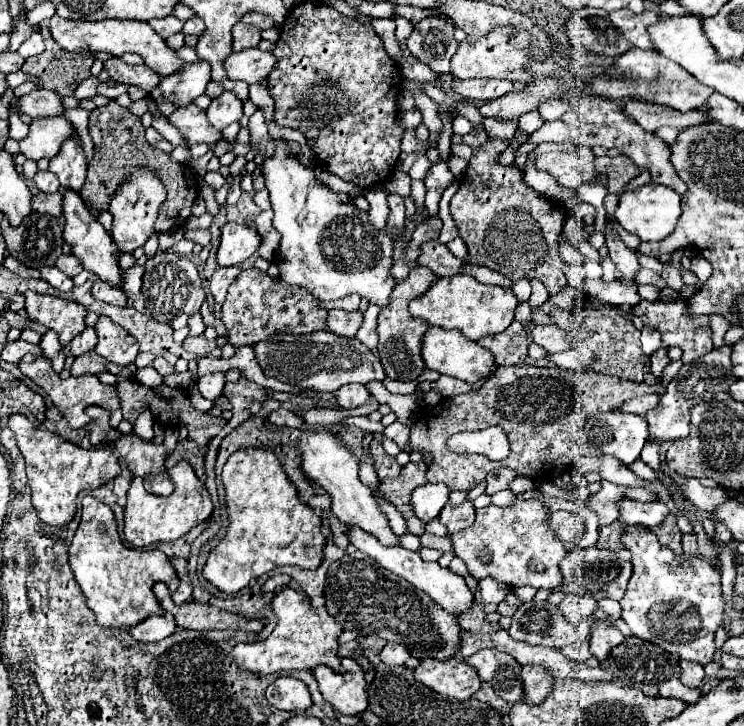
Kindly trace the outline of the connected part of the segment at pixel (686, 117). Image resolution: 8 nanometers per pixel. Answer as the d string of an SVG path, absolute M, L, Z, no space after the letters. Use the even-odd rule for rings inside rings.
M627 102L623 112L627 118L631 118L635 124L639 124L645 132L655 132L659 126L673 126L677 130L687 128L687 126L697 126L703 124L711 118L707 118L699 110L689 110L689 112L679 112L667 106L659 104L647 104L647 102Z

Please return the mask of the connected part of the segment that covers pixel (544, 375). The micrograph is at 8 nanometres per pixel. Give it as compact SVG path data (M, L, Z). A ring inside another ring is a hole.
M517 364L517 366L497 366L495 374L489 376L489 380L479 388L479 390L471 390L467 394L461 396L449 396L443 398L437 406L421 406L413 418L411 424L411 432L409 432L409 448L417 450L421 454L429 454L431 456L431 464L427 470L427 480L429 482L443 482L449 486L449 490L473 490L473 486L477 486L479 482L485 480L485 476L497 468L497 466L507 466L513 468L517 474L521 476L529 476L537 482L553 482L559 474L567 472L573 462L579 456L585 456L585 438L579 434L579 430L583 428L585 420L593 414L593 412L607 412L607 410L619 410L619 404L623 404L625 400L649 394L649 392L659 392L663 394L665 388L661 384L657 386L647 386L647 384L635 384L631 380L623 380L623 378L615 378L615 376L603 376L599 372L571 372L571 370L563 370L563 368L537 368L537 366L529 366L529 364ZM489 426L501 426L509 438L511 444L511 454L501 460L501 462L493 462L485 456L479 454L455 454L453 450L449 450L447 440L449 436L457 434L457 432L465 432L465 430L483 430Z

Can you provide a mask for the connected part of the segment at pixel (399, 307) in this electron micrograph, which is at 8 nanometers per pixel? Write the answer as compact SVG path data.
M415 266L407 280L397 282L397 286L391 292L391 300L385 308L381 308L379 318L377 318L377 334L379 334L379 358L385 368L385 374L391 380L415 380L421 376L425 364L421 360L421 338L427 330L427 322L423 320L413 320L413 316L407 310L409 300L421 296L433 282L431 272L423 266Z

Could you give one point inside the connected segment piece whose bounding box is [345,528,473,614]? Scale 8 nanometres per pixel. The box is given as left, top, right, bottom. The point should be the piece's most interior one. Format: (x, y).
(447, 589)

